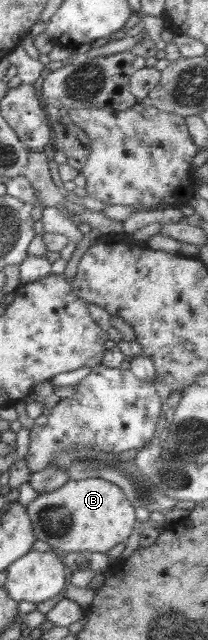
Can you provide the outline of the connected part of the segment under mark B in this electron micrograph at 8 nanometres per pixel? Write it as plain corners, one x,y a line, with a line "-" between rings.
97,477
70,480
50,493
37,496
28,507
37,540
65,553
85,554
88,551
106,554
115,545
126,543
139,523
135,507
123,489

